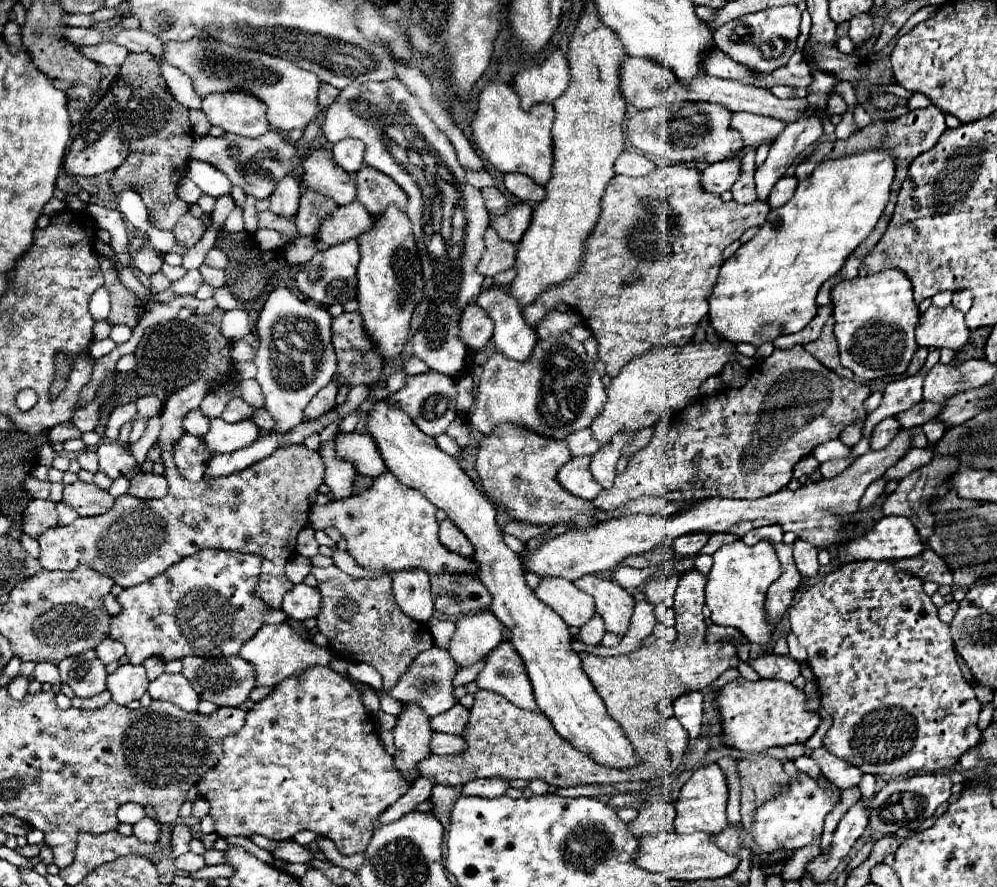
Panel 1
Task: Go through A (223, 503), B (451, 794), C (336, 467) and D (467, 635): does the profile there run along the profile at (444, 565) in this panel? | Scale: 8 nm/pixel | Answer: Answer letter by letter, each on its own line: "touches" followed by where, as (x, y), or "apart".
A: touches (309, 515)
B: apart
C: touches (341, 498)
D: apart

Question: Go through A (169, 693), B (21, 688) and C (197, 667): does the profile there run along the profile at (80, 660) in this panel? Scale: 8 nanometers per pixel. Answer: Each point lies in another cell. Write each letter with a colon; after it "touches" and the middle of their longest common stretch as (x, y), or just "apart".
A: apart
B: apart
C: apart

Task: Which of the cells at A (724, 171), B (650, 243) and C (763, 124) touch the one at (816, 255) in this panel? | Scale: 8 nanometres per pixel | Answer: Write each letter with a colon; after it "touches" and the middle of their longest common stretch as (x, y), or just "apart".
A: apart
B: touches (711, 290)
C: apart

